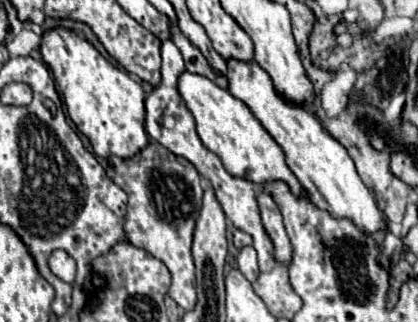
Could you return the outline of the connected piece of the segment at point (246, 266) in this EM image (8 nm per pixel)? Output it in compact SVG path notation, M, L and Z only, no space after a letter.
M252 245L242 247L240 253L238 253L238 257L236 257L236 261L238 261L238 269L240 269L240 273L242 273L248 281L256 281L256 277L258 277L256 249L254 249Z

